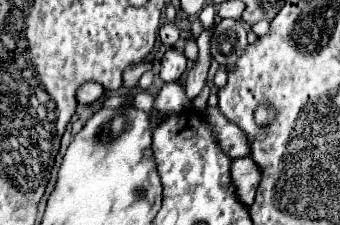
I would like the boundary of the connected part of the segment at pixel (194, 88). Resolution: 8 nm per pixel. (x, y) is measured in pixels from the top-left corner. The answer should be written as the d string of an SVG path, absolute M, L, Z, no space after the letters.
M204 30L202 36L196 40L198 48L200 48L200 58L194 64L194 68L188 72L186 84L184 84L186 96L190 100L194 100L202 92L202 88L206 84L206 76L208 76L208 68L210 68L210 36L212 36L212 32Z

